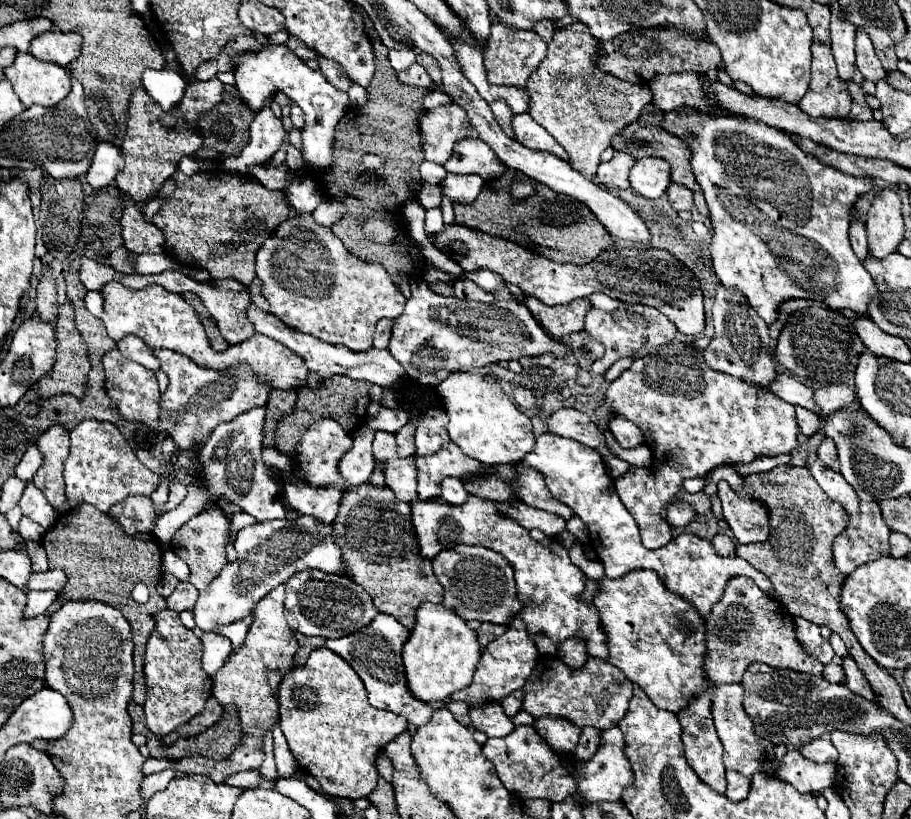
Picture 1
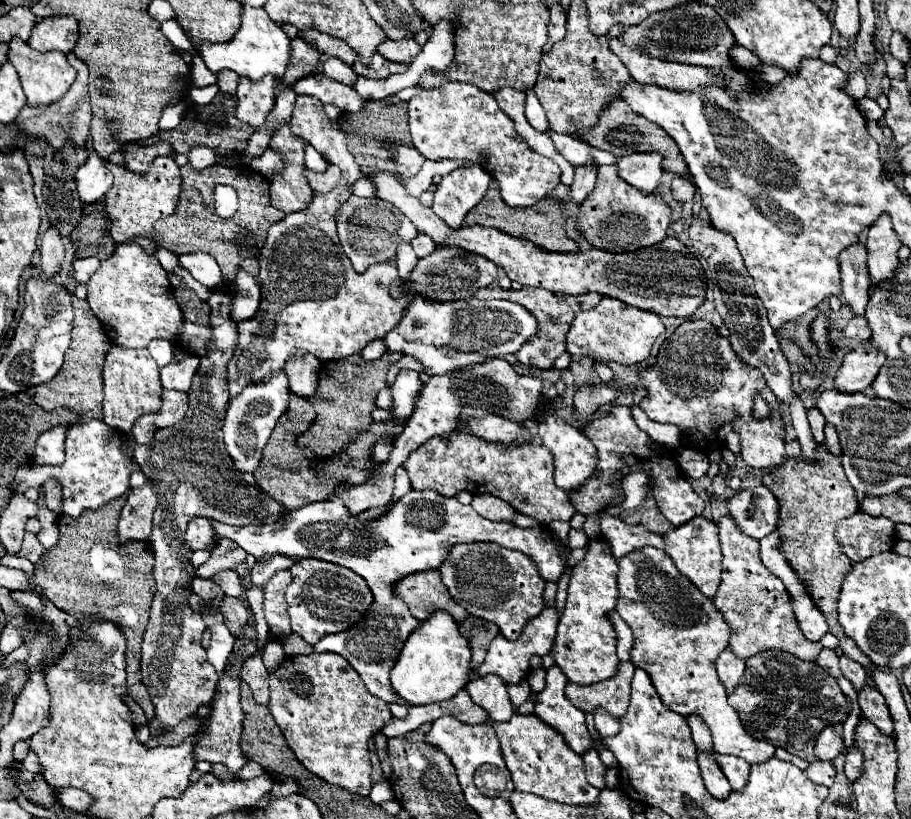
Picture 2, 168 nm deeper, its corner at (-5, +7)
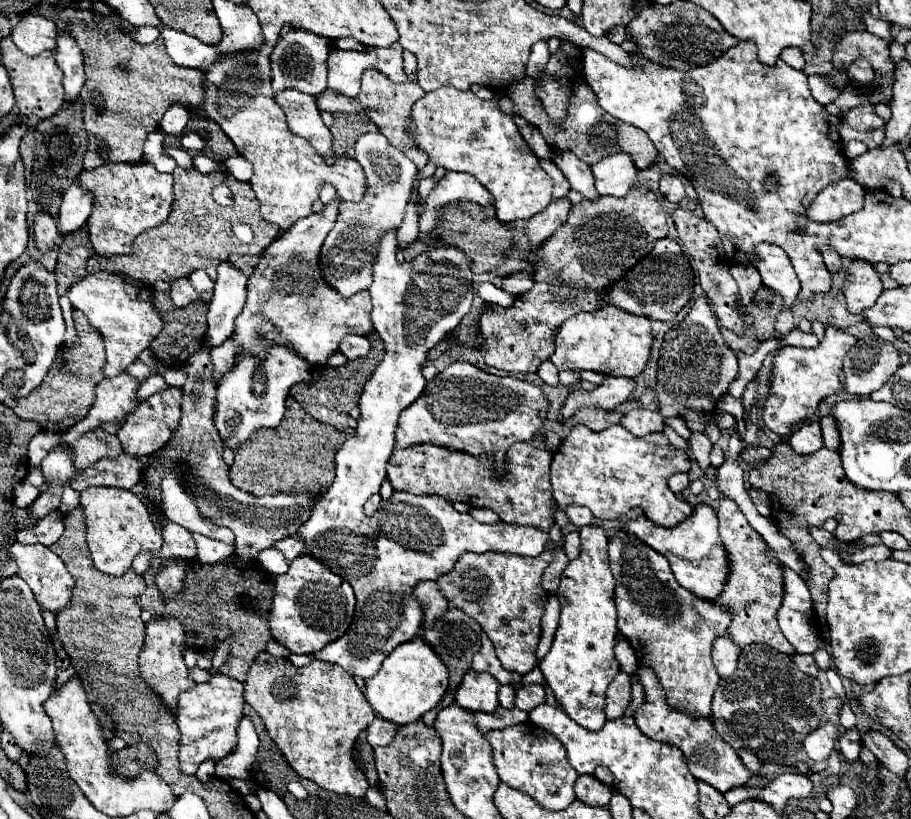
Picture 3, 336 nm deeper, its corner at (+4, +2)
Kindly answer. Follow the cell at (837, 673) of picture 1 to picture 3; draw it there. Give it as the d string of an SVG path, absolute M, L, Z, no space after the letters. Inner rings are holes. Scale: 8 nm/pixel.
M794 654L792 656L792 660L794 660L794 664L798 666L798 670L802 670L804 674L808 674L808 676L818 676L818 668L816 668L816 664L814 664L814 658L810 656L810 654Z

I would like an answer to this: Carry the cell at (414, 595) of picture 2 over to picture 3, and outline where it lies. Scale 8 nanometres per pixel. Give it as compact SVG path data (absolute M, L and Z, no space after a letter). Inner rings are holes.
M430 580L420 582L414 590L414 596L424 608L424 626L430 626L434 620L438 620L438 616L442 616L448 610L448 602L442 596L436 582L430 582Z

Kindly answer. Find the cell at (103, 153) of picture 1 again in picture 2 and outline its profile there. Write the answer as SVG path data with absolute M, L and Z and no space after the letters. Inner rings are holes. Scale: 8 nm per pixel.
M91 153L85 165L77 169L75 181L83 203L93 203L99 201L109 191L113 177L111 171L107 169L107 161L103 161L103 157L99 157L97 153Z

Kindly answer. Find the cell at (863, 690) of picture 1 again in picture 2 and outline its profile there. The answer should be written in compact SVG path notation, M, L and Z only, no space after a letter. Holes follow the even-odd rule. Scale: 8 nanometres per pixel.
M865 683L863 689L859 689L859 697L857 699L859 699L859 707L861 707L863 715L871 723L875 723L883 733L893 737L893 721L889 717L889 709L885 705L883 695L871 683Z

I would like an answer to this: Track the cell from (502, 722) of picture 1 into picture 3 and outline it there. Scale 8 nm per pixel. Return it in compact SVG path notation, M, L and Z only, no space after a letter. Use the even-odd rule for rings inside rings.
M468 670L456 690L456 702L472 712L494 712L498 708L500 684L494 676Z

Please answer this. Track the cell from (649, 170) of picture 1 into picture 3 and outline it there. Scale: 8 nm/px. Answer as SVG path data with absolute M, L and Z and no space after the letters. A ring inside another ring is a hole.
M610 154L590 168L600 196L626 196L628 190L636 184L638 168L628 154Z

